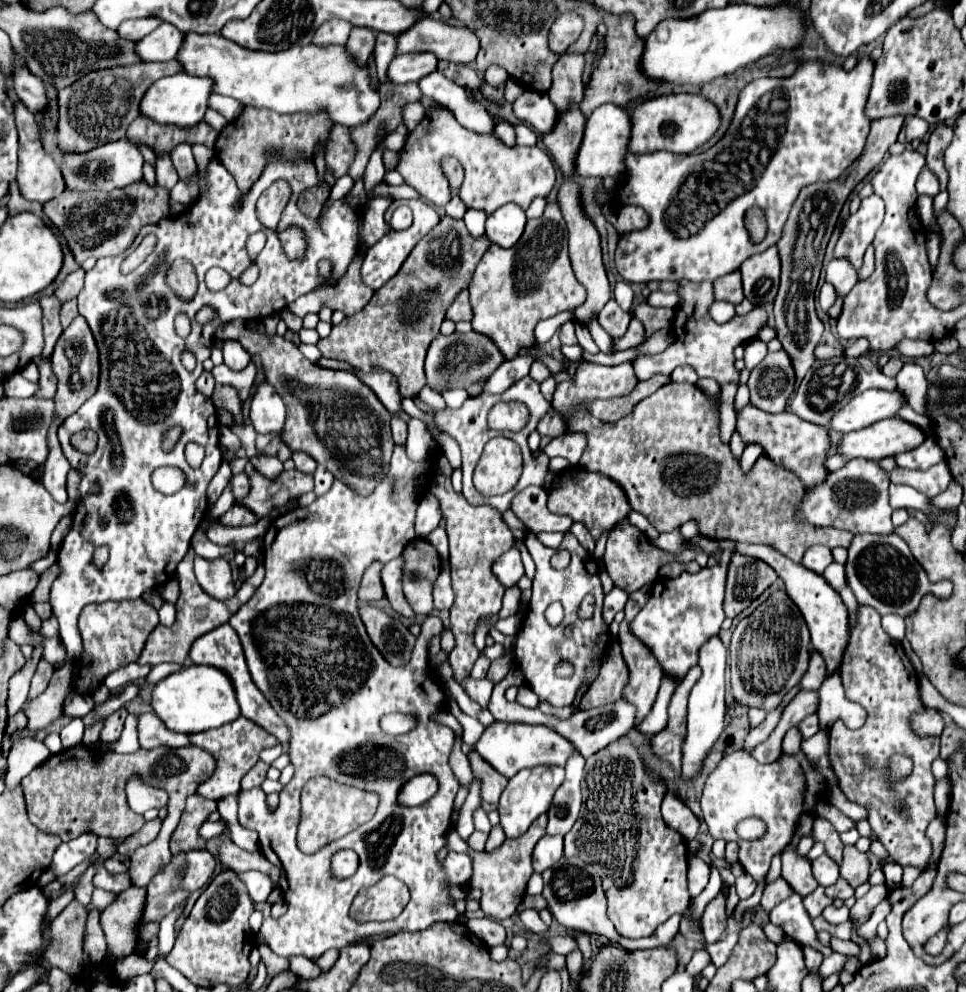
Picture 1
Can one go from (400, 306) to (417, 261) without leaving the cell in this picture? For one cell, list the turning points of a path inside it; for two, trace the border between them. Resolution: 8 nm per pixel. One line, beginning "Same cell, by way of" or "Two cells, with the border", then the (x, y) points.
Same cell, by way of (416, 287)

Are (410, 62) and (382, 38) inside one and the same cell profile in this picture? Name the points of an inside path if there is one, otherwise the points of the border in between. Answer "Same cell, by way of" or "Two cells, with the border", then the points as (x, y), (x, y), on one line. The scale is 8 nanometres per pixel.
Two cells, with the border (394, 83), (394, 81), (388, 76), (387, 71), (390, 69), (391, 61), (394, 61), (394, 58), (398, 56), (398, 54)

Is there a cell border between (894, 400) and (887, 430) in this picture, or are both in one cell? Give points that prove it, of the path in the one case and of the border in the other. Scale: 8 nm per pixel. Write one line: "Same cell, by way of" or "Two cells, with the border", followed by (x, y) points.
Two cells, with the border (844, 434), (859, 431), (859, 429), (867, 428), (869, 425), (874, 425), (877, 421), (887, 420), (889, 417), (897, 416)

